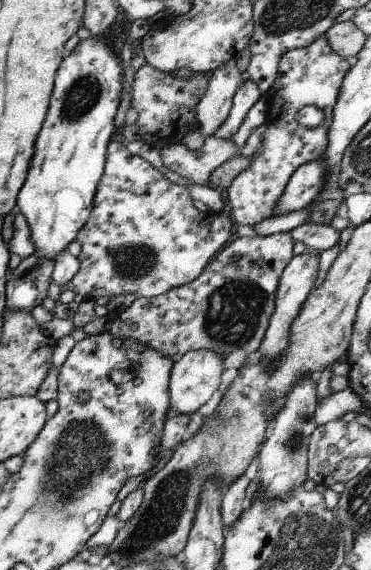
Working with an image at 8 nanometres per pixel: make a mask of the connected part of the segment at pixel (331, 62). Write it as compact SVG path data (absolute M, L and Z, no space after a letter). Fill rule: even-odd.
M325 35L305 48L287 50L281 56L277 80L267 92L269 110L264 120L267 130L263 133L263 148L251 156L249 166L233 179L227 190L225 200L229 200L229 214L234 224L255 226L262 220L273 217L275 206L293 172L297 172L297 168L307 162L316 161L327 150L327 134L333 108L351 65L352 60L339 56L329 46ZM305 106L315 106L323 110L325 120L317 128L305 128L297 122L297 114Z

